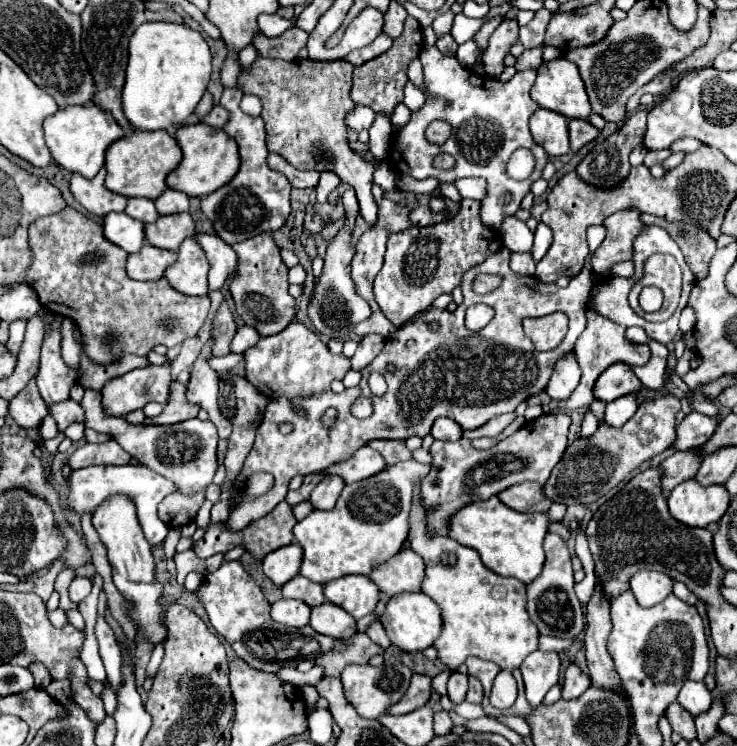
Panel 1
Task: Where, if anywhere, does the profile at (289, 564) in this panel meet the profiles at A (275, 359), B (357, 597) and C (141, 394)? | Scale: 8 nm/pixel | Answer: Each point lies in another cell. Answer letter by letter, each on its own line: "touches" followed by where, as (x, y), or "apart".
A: apart
B: apart
C: apart

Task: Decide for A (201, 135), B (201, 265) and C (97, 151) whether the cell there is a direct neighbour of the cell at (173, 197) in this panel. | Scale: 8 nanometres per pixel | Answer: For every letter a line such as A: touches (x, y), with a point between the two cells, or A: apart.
A: touches (180, 191)
B: apart
C: apart

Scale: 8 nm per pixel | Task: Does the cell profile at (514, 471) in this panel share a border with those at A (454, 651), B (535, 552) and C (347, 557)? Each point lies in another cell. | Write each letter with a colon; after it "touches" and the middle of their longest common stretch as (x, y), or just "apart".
A: touches (425, 517)
B: touches (465, 506)
C: touches (427, 473)

